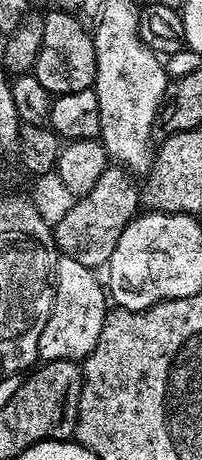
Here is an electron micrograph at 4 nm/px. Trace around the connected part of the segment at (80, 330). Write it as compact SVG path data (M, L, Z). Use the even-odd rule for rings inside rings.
M60 257L59 267L55 270L55 304L38 341L39 358L42 361L79 362L96 347L107 315L109 298L104 283L99 283L95 275L94 269L71 258Z

